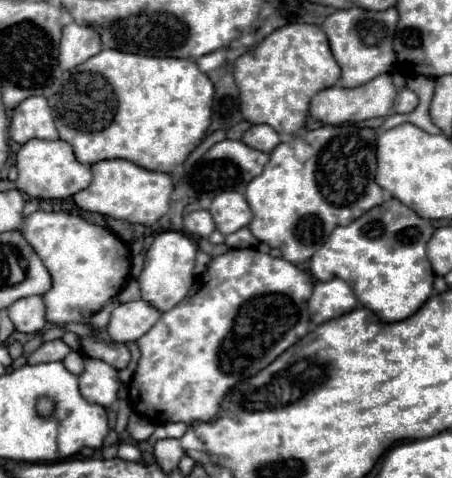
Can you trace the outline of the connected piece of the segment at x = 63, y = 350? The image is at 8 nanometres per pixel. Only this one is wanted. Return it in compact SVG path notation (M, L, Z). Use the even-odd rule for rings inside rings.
M63 340L45 342L45 344L41 344L33 354L27 356L27 364L41 364L41 362L63 360L69 352L71 352L71 348L69 348Z

